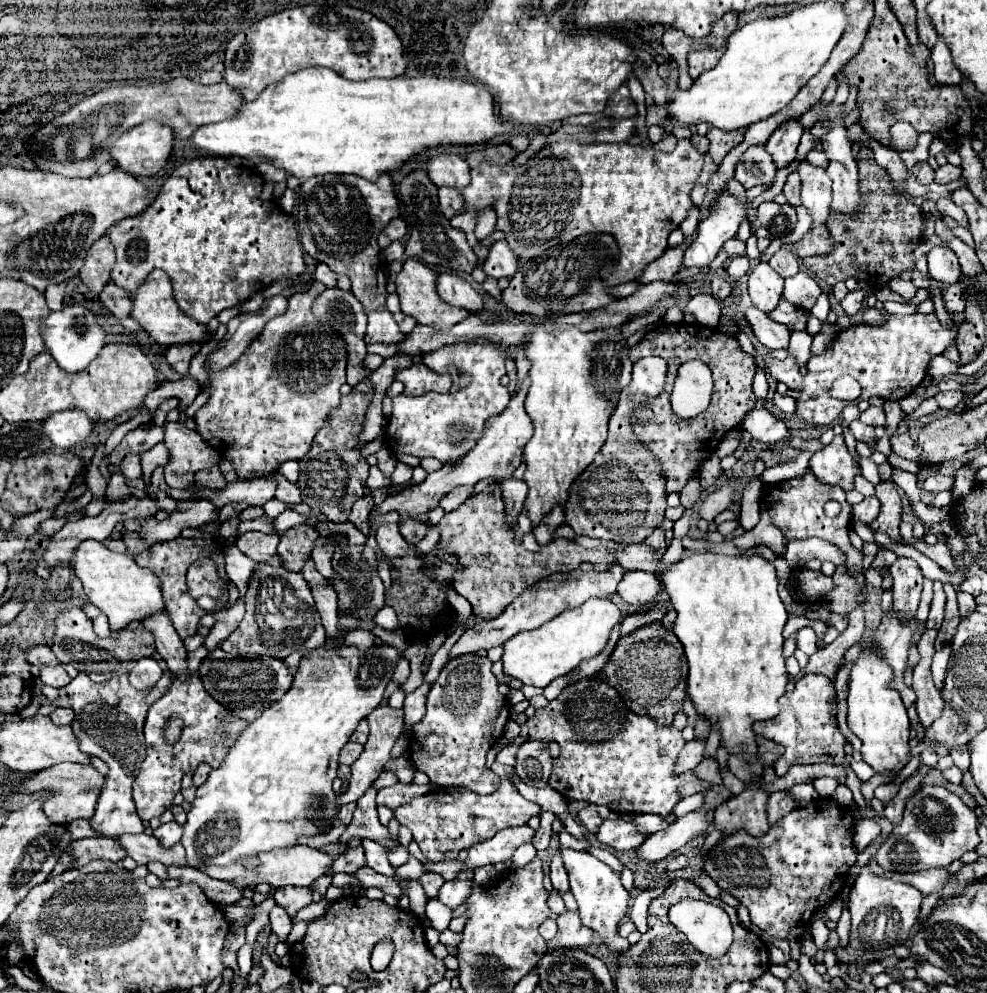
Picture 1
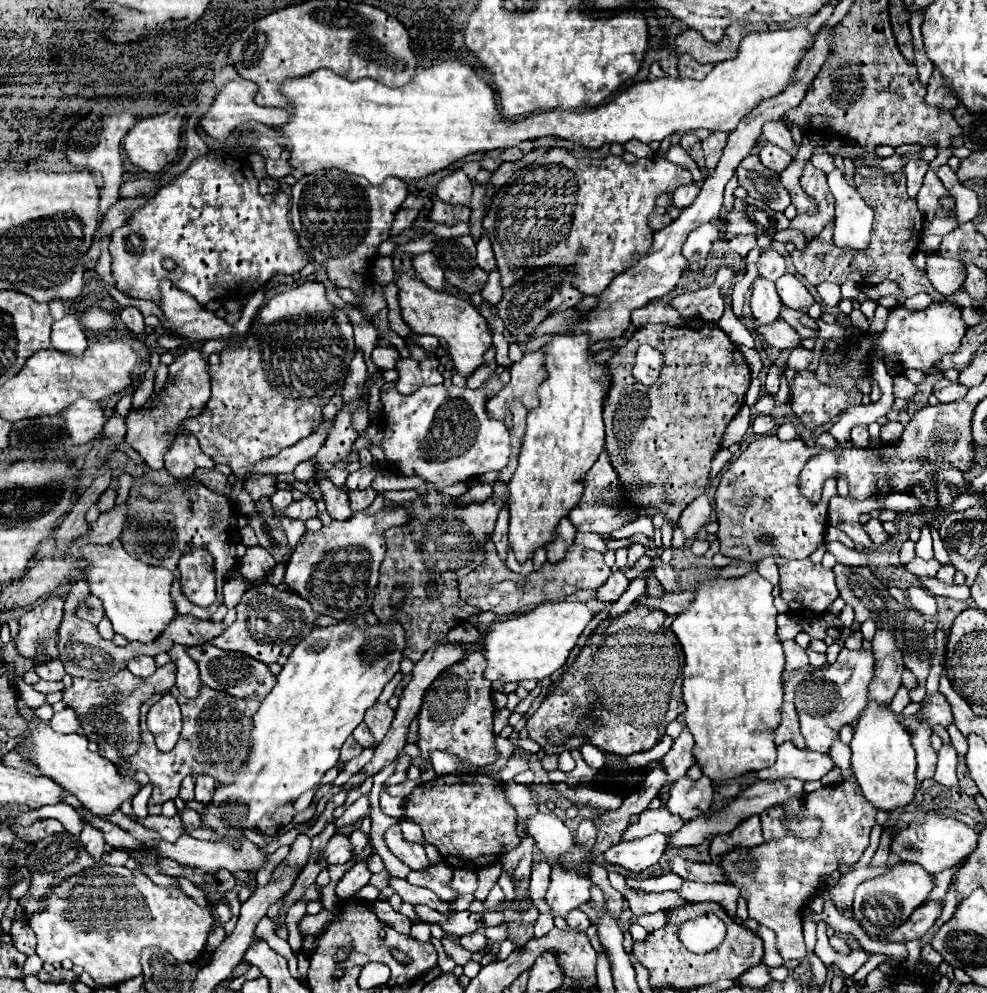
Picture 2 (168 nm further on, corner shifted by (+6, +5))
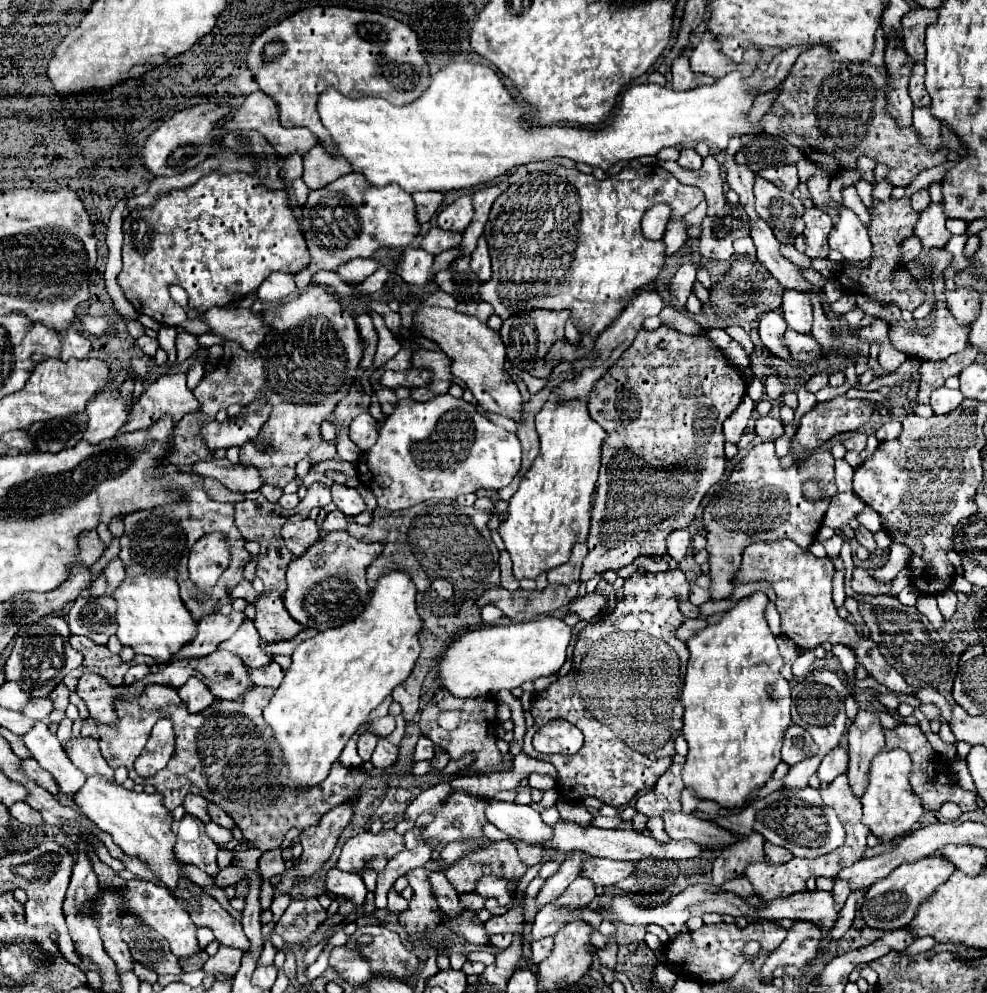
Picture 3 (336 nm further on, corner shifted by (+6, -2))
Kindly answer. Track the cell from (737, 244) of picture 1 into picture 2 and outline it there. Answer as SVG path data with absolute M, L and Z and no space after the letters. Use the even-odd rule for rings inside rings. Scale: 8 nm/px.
M741 235L741 237L731 239L731 241L729 241L729 247L731 247L737 255L745 257L753 247L757 247L757 241L755 241L755 235Z

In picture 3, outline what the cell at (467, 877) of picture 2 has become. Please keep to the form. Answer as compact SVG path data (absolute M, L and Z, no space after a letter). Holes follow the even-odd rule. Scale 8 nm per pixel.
M483 876L477 884L475 884L475 892L483 898L491 896L491 898L499 898L499 900L505 900L505 906L513 900L515 892L509 890L507 886L507 880L503 878L497 878L497 876Z

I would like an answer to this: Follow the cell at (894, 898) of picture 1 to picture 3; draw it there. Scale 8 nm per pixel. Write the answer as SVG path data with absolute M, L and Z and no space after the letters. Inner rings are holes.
M935 852L933 856L921 858L917 862L911 864L901 864L899 868L895 868L885 880L877 880L865 894L863 904L861 904L861 914L863 920L867 922L869 928L875 930L897 930L897 928L905 928L913 916L917 914L919 906L943 884L949 880L949 876L955 872L955 868L951 864L947 864L947 860L941 860L939 852Z

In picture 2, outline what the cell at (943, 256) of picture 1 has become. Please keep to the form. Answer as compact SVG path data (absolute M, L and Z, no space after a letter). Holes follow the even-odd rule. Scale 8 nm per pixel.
M931 253L927 255L927 277L941 295L951 297L963 289L965 267L957 259L947 259L939 253Z

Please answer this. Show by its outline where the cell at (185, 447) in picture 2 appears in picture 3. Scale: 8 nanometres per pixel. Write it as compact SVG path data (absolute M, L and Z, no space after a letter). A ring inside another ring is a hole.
M227 458L213 462L195 462L189 466L191 474L209 476L233 492L253 492L263 484L259 472L255 468L245 468L243 464L231 464Z

